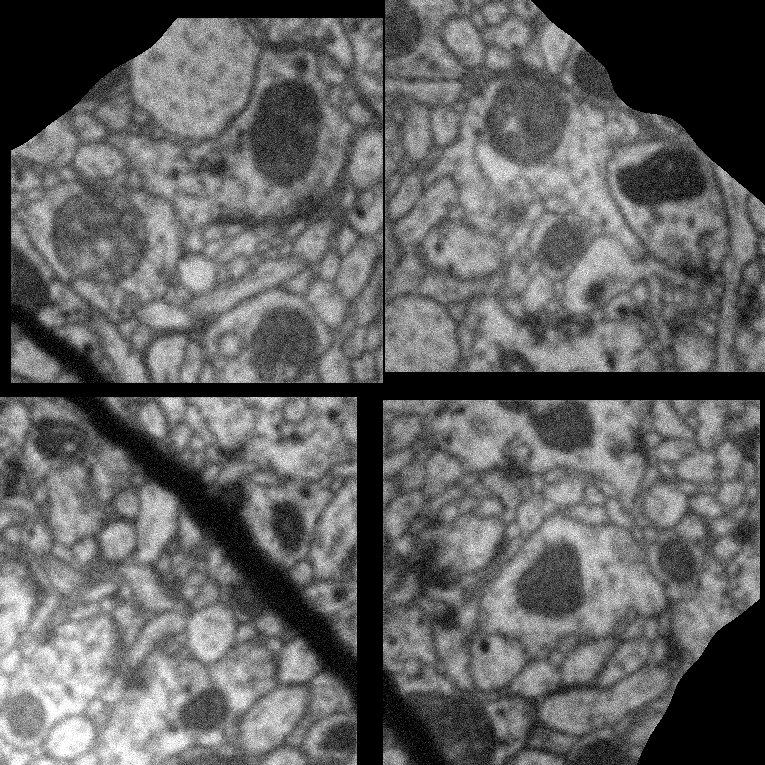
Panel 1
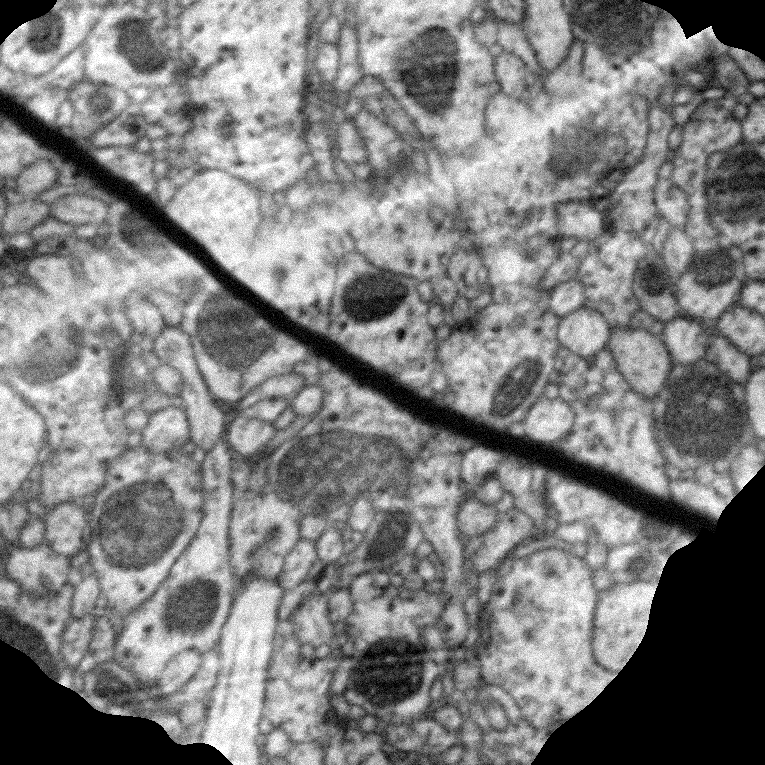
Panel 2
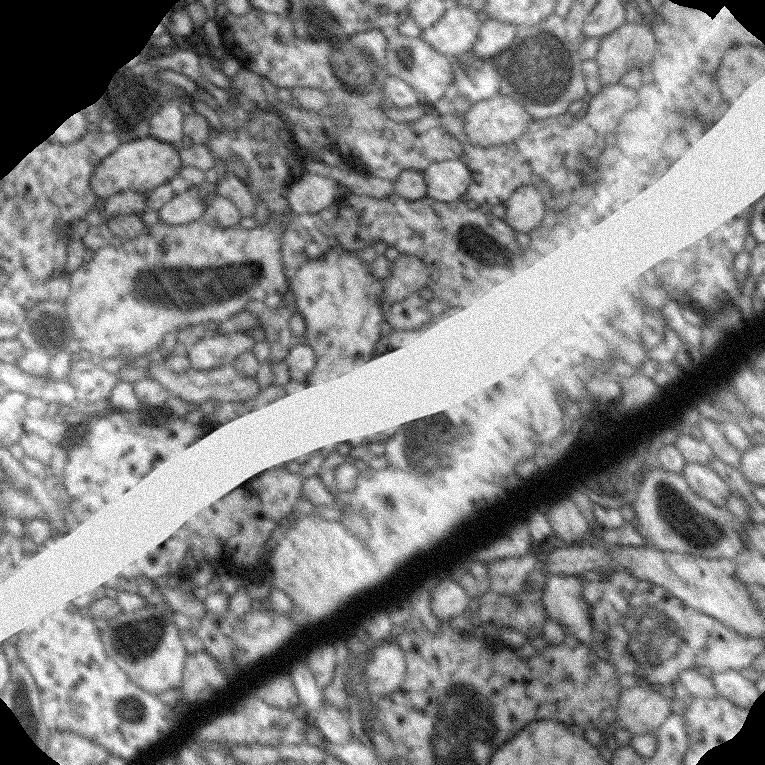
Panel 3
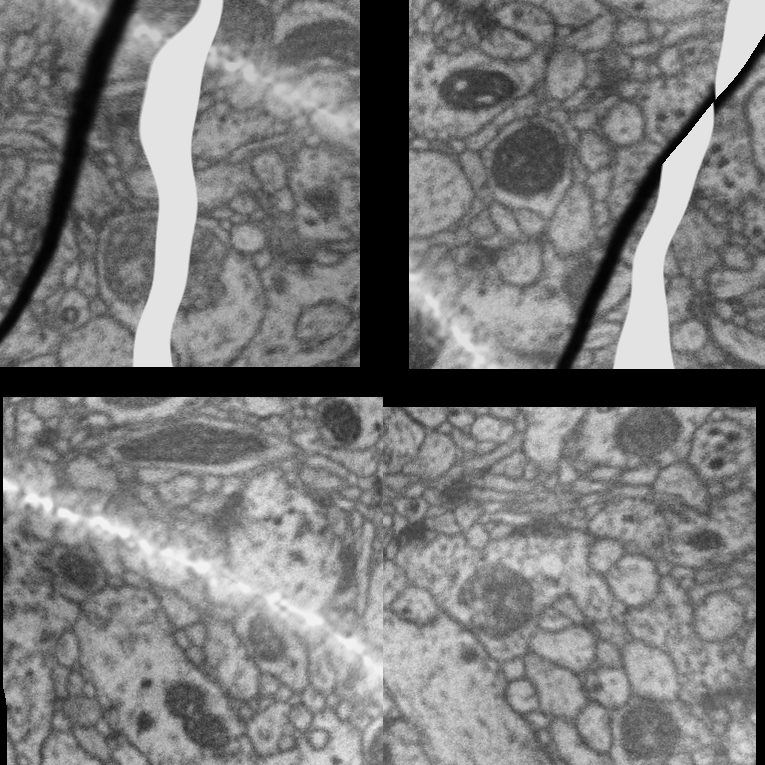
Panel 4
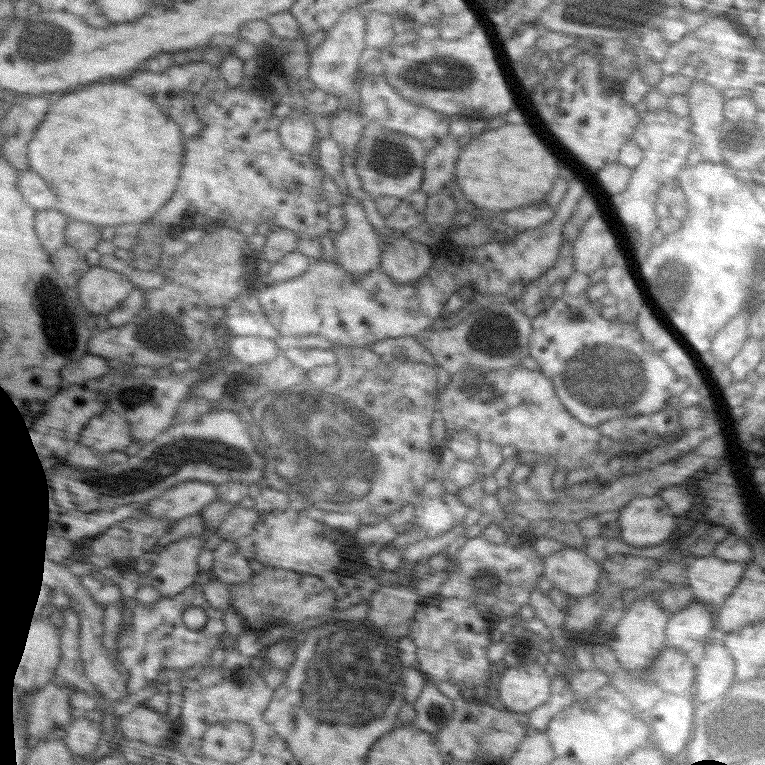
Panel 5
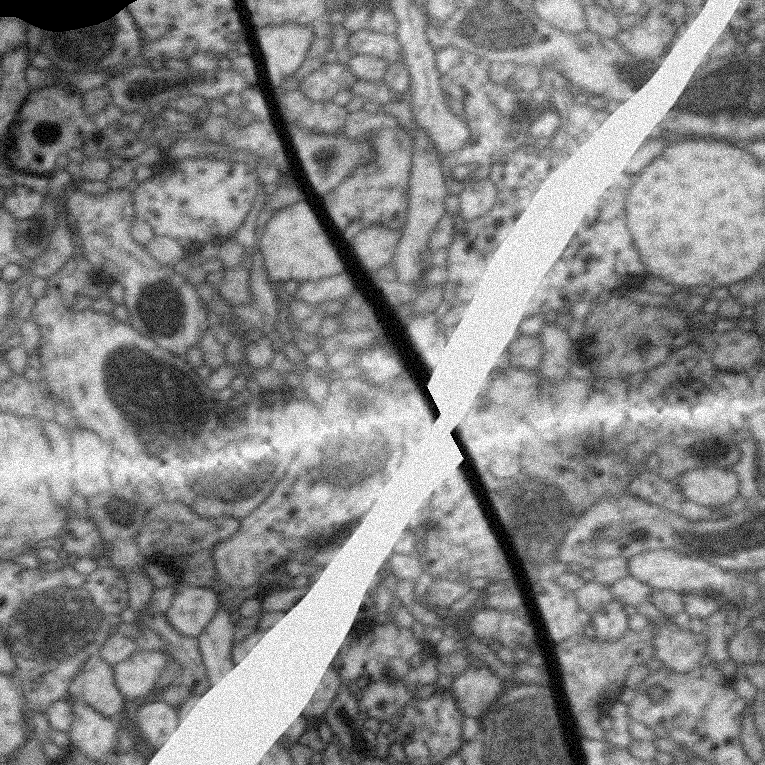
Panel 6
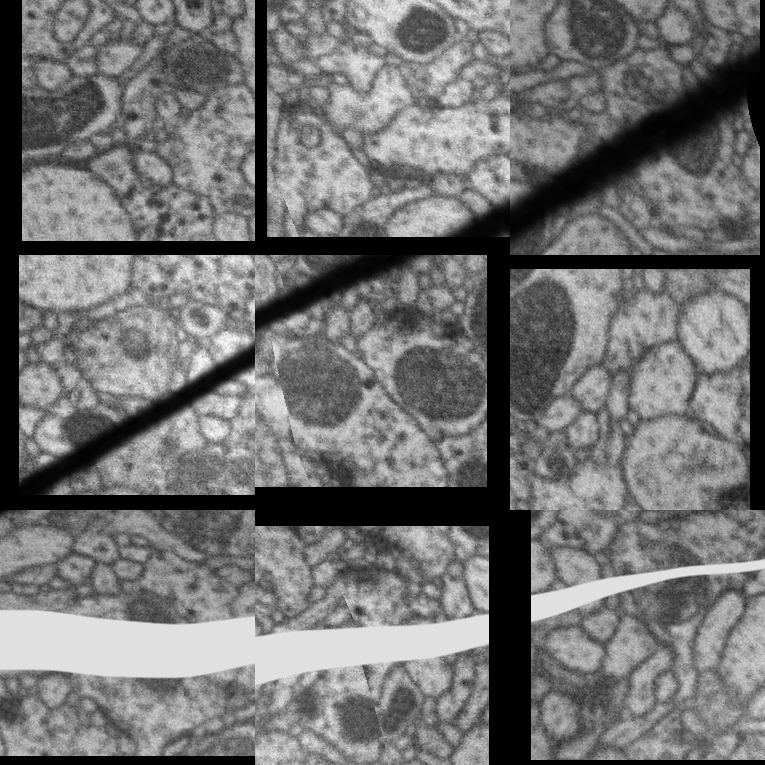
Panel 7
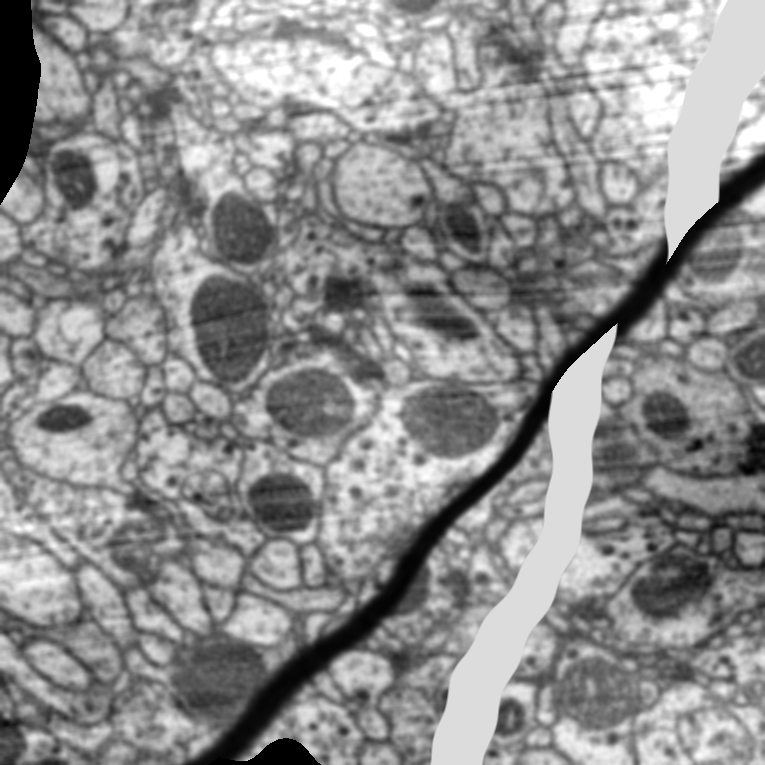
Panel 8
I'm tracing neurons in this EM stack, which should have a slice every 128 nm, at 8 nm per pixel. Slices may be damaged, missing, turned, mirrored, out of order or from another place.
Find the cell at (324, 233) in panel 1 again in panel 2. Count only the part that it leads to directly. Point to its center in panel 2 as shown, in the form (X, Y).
(146, 320)

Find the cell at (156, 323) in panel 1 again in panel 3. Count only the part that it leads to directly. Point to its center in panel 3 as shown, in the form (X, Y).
(710, 584)

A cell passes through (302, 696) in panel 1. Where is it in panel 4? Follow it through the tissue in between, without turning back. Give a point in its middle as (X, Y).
(648, 673)

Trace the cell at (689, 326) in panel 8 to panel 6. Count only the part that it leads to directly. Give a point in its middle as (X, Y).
(516, 398)

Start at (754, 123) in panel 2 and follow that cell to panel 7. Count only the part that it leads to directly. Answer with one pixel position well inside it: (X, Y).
(709, 641)

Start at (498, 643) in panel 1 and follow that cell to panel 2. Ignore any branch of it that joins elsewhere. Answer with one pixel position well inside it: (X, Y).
(505, 118)

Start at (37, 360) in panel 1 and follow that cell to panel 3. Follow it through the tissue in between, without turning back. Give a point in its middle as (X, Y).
(760, 464)

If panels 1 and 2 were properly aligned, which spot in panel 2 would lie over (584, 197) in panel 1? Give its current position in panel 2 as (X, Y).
(58, 84)

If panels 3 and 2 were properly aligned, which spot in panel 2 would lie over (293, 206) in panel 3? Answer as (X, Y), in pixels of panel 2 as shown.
(540, 184)

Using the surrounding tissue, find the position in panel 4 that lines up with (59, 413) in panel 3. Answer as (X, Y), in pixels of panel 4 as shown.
(174, 535)

